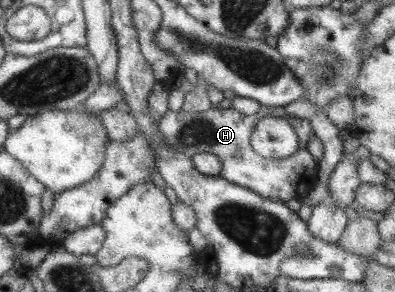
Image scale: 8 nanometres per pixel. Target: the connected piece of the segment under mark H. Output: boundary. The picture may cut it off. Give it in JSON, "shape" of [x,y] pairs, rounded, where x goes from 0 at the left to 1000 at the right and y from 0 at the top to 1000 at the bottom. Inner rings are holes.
{"shape":[[[534,363],[527,377],[516,384],[466,384],[461,377],[438,377],[430,370],[415,397],[400,401],[400,459],[410,462],[410,483],[435,503],[438,521],[448,527],[471,527],[478,541],[491,538],[491,527],[506,521],[527,521],[542,527],[557,551],[562,565],[562,582],[557,603],[567,616],[587,623],[587,630],[600,630],[603,637],[615,637],[641,651],[691,688],[722,692],[734,685],[734,678],[749,678],[767,692],[775,685],[785,654],[797,640],[800,623],[805,623],[805,562],[797,538],[780,514],[780,490],[790,479],[795,462],[805,462],[790,438],[787,418],[777,404],[754,404],[749,397],[729,394],[729,384],[716,377],[716,366],[668,366],[656,390],[620,394],[592,370],[552,370]],[[681,390],[701,394],[727,394],[729,414],[739,421],[739,435],[749,442],[749,459],[754,462],[754,514],[749,514],[742,534],[719,545],[668,545],[658,538],[635,503],[635,466],[638,435],[658,414],[663,397],[678,397]]]}

